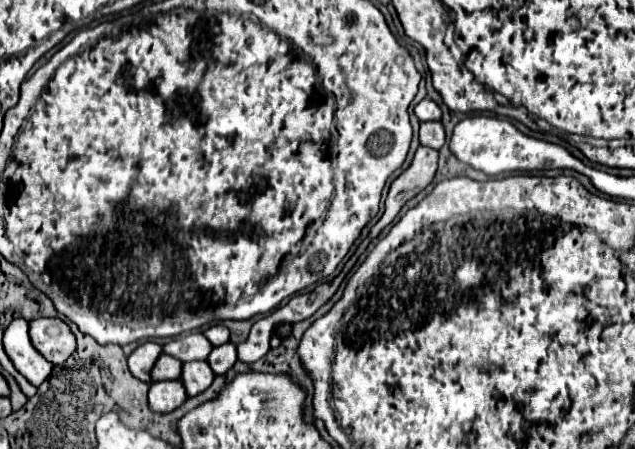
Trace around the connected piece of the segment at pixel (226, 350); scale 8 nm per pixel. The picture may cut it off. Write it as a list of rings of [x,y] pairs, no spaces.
[[[226,343],[226,345],[214,347],[214,351],[208,357],[208,363],[216,375],[224,375],[236,363],[236,359],[238,359],[236,357],[236,345]]]

